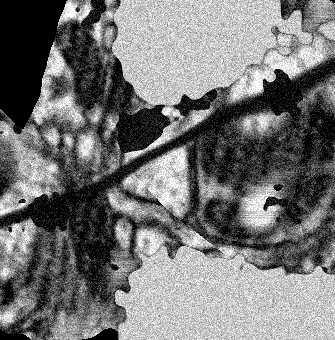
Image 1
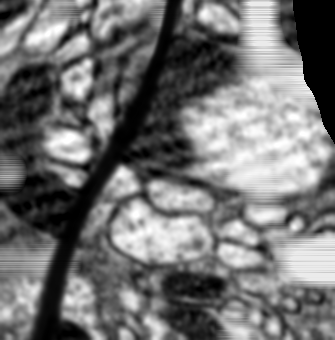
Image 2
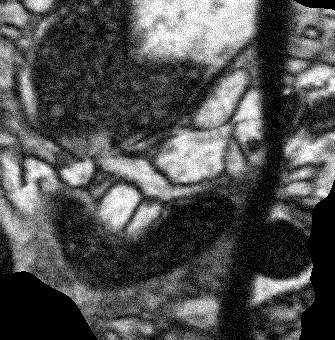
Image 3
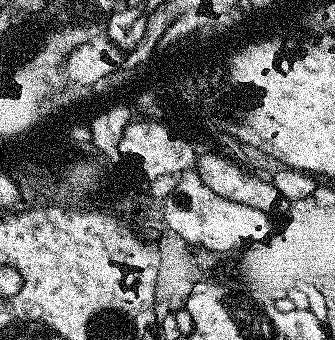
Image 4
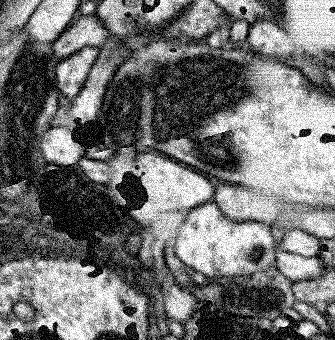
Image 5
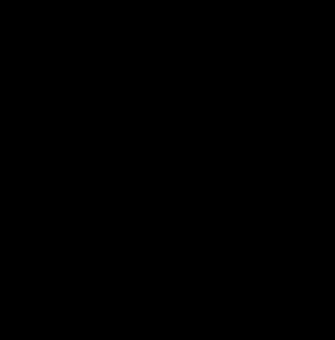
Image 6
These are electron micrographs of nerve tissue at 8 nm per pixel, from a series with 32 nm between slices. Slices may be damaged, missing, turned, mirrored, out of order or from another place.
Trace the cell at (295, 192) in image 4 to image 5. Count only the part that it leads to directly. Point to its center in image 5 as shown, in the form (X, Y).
(324, 224)

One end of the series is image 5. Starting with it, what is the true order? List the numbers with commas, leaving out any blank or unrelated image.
5, 1, 2, 3, 4

